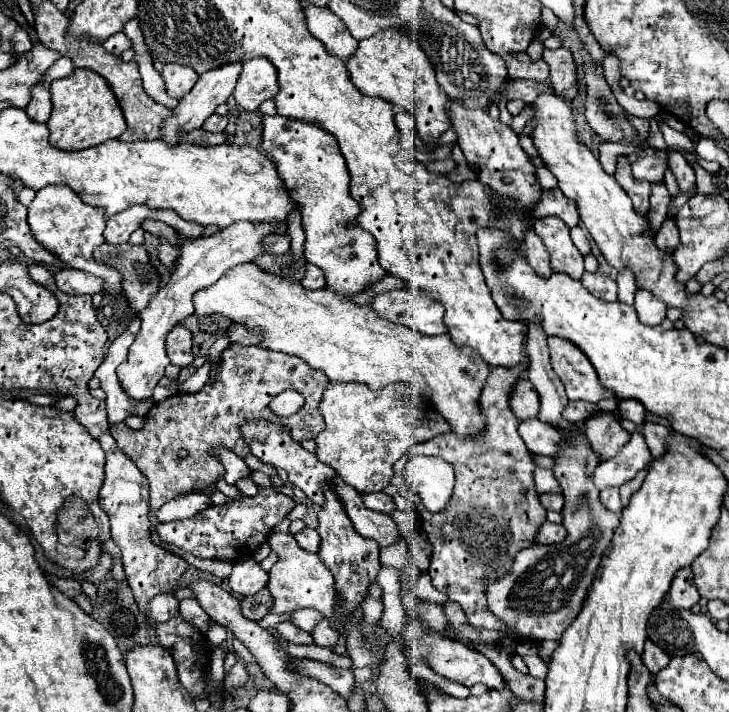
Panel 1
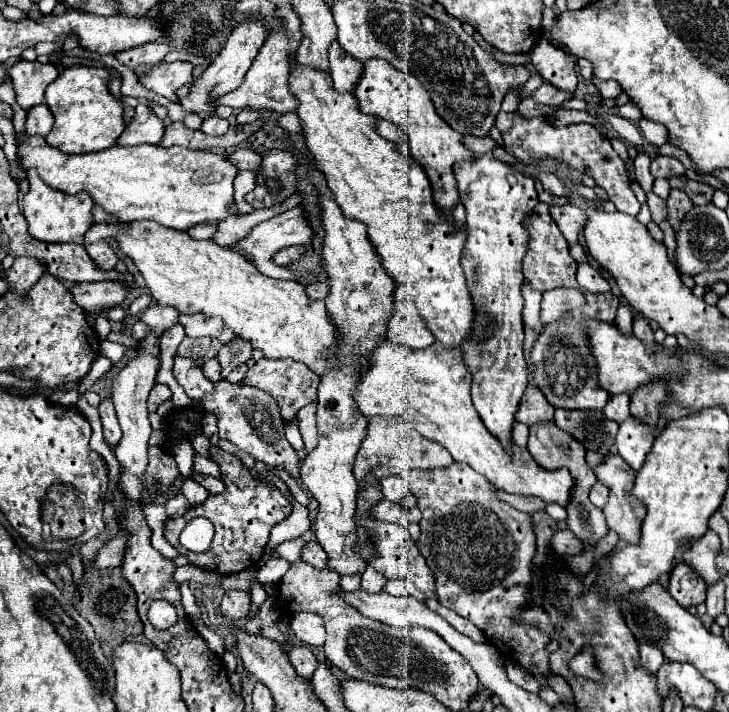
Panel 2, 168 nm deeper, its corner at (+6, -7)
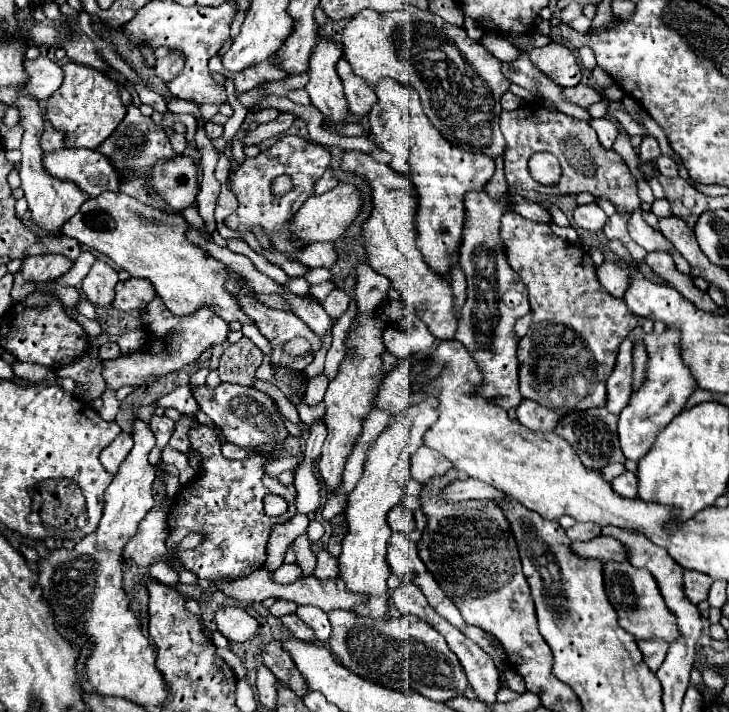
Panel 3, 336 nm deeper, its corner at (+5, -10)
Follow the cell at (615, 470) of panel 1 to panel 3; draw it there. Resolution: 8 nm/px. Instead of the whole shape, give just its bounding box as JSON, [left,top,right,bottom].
[618,328,696,462]

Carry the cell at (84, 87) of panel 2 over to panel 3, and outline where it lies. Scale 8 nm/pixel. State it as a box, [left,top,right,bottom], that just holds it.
[46,62,126,148]

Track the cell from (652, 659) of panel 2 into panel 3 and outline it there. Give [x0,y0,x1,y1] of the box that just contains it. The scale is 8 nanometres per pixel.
[638,638,668,672]

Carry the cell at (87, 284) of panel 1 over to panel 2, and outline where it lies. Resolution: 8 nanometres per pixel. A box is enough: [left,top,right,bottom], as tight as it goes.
[71,283,127,313]

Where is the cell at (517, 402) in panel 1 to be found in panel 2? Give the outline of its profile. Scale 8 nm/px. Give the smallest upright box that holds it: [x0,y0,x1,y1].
[515,389,555,425]

